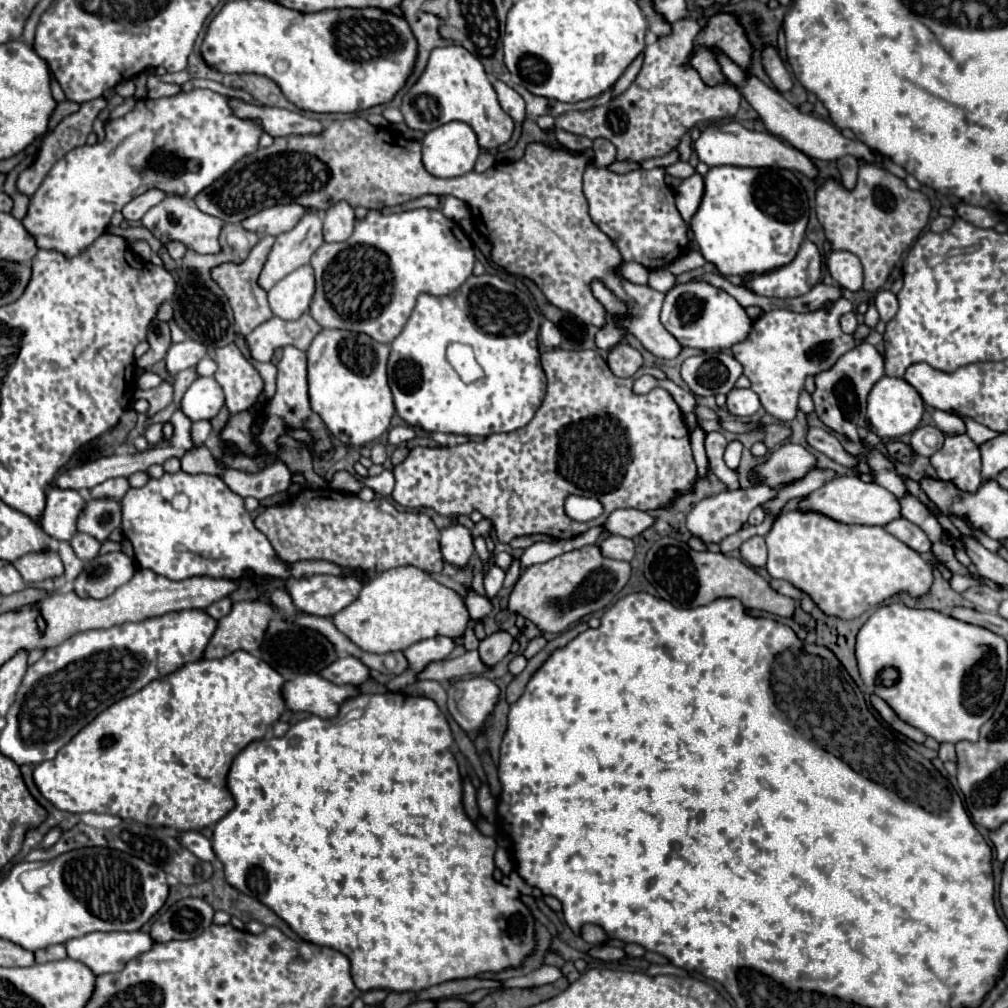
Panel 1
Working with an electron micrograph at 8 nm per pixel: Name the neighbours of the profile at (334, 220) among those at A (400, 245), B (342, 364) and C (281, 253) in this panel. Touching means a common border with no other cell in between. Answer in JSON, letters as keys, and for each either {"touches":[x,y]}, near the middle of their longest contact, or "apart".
{"A":{"touches":[345,239]},"B":"apart","C":{"touches":[321,228]}}

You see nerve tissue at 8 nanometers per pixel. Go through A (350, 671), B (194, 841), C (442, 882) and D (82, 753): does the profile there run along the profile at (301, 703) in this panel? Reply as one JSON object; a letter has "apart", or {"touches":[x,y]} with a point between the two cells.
{"A":{"touches":[335,683]},"B":"apart","C":{"touches":[337,711]},"D":{"touches":[282,694]}}

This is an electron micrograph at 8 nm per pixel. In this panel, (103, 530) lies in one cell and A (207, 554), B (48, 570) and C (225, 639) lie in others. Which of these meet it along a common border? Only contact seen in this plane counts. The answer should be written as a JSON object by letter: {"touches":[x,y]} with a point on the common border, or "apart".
{"A":{"touches":[122,514]},"B":"apart","C":"apart"}

